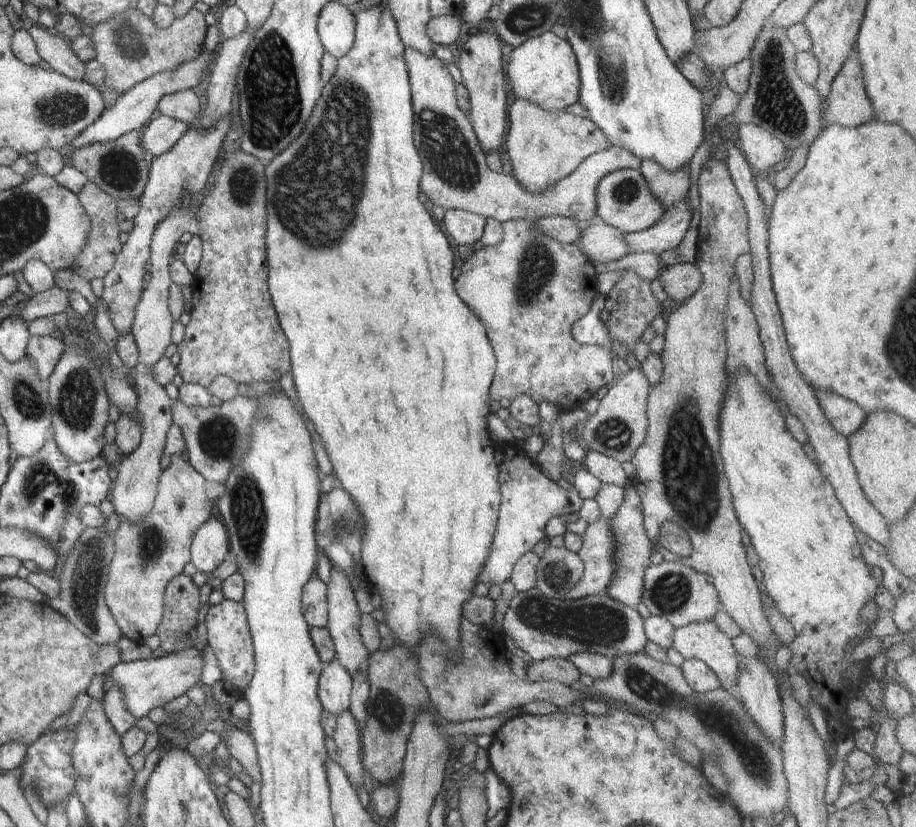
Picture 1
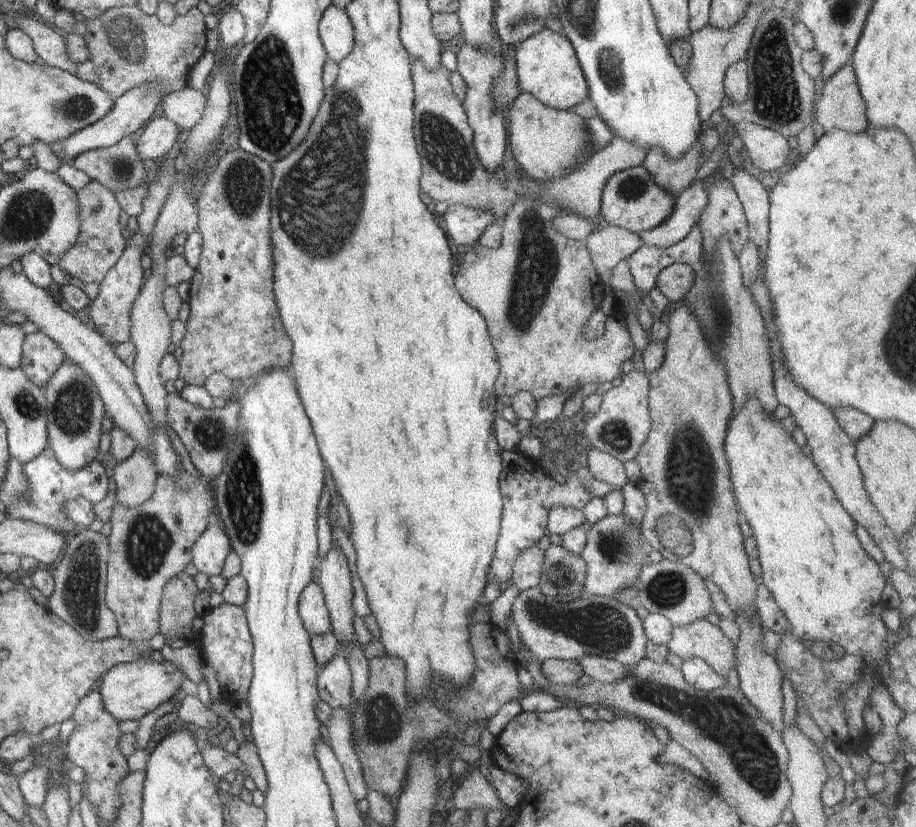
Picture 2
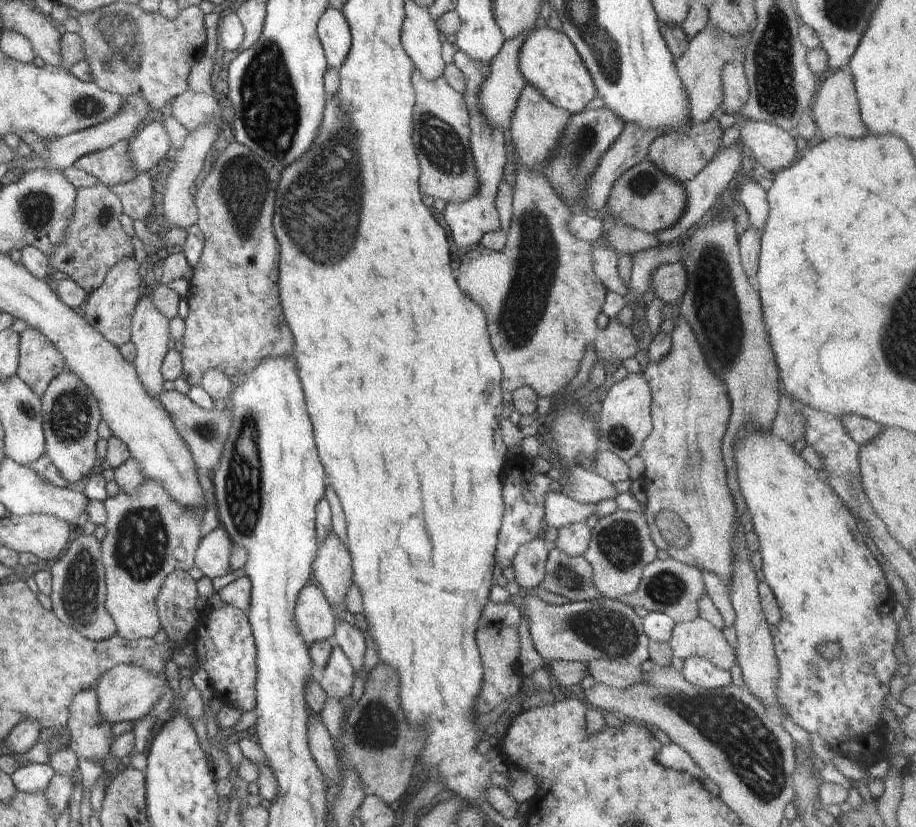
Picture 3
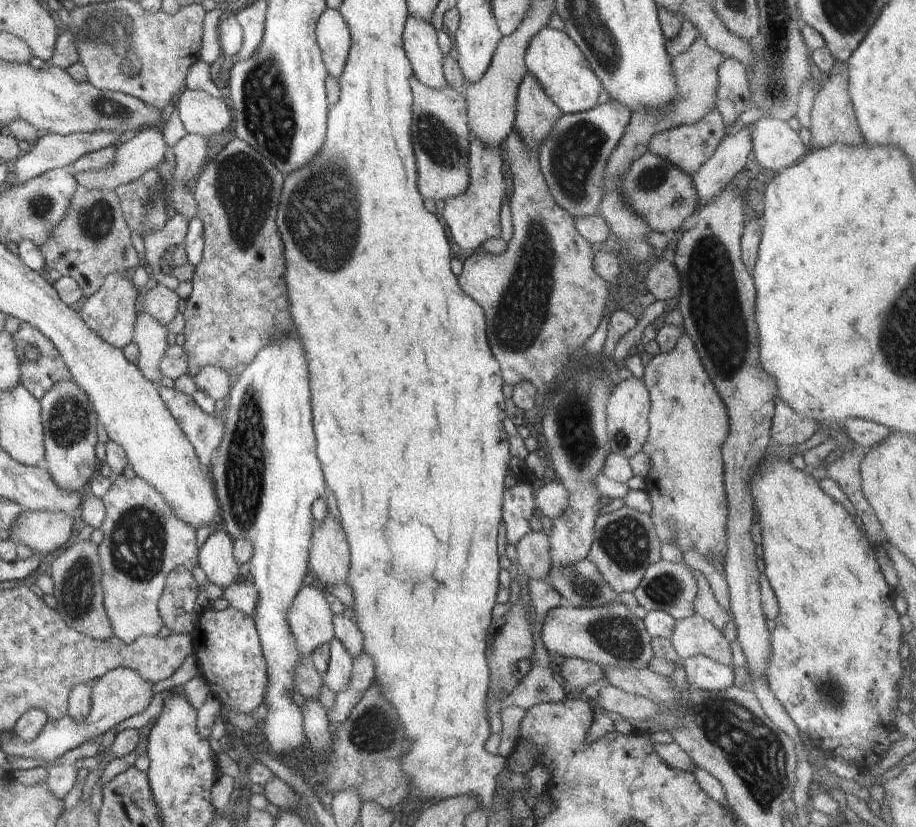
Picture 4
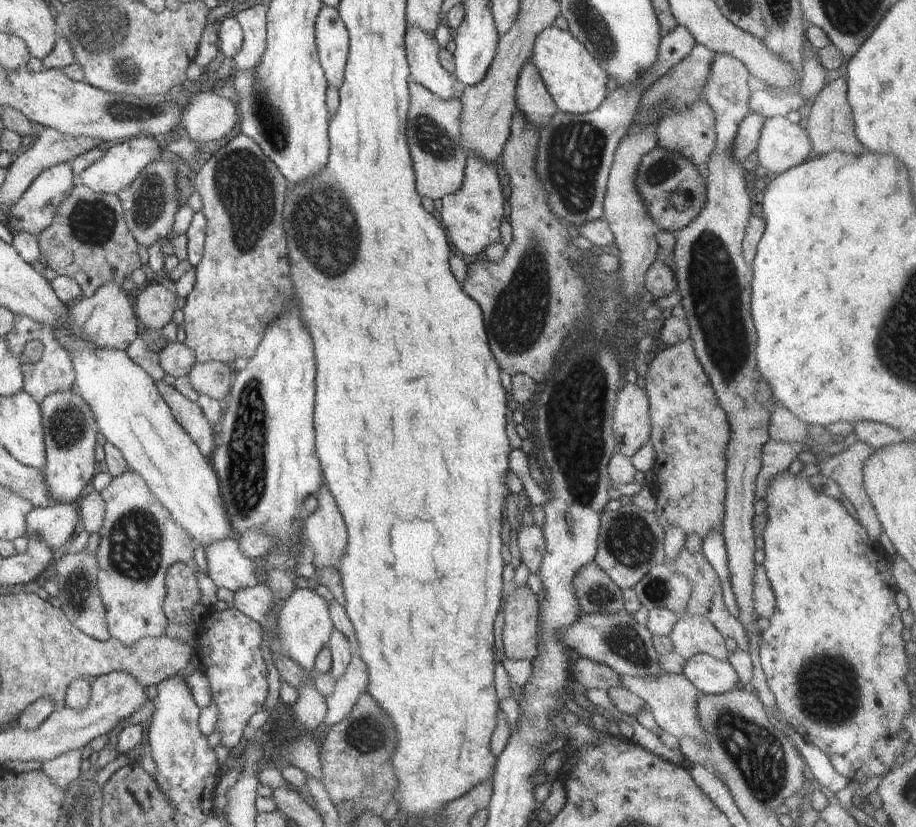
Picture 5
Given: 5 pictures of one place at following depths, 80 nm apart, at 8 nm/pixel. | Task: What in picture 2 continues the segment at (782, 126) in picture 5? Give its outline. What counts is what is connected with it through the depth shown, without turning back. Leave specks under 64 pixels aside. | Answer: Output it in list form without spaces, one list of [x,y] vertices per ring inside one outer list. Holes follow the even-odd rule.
[[[741,122],[734,127],[742,140],[744,158],[758,170],[774,172],[780,167],[785,168],[791,151],[785,136],[754,123]]]

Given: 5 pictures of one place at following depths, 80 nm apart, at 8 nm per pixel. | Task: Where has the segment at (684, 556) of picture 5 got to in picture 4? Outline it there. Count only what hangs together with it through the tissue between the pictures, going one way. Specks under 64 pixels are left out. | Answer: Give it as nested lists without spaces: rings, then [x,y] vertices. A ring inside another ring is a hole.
[[[692,569],[690,572],[696,577],[698,592],[693,604],[695,614],[709,620],[720,631],[727,626],[730,621],[735,621],[730,612],[725,611],[716,600],[711,586],[703,572]]]

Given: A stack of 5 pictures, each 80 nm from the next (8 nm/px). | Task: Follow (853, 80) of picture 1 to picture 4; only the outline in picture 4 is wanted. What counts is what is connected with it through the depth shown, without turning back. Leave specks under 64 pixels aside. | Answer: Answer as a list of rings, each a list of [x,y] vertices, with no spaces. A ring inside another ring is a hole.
[[[842,74],[832,75],[826,84],[816,93],[811,112],[811,146],[825,147],[832,143],[842,143],[846,146],[860,146],[866,140],[858,128],[855,110],[849,95],[849,80]]]

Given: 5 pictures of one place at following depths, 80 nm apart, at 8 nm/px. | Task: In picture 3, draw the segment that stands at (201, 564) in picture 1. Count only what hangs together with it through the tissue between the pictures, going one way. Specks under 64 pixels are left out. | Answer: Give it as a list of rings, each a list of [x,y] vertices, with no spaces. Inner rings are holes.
[[[222,526],[201,538],[195,555],[195,566],[210,581],[230,572],[229,556],[233,543]]]

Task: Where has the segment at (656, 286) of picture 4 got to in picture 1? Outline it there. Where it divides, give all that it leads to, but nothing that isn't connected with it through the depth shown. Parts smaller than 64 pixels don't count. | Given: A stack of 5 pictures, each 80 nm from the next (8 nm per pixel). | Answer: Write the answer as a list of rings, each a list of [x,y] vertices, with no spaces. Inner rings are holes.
[[[678,263],[662,270],[661,283],[672,300],[687,301],[702,284],[703,276],[695,263]]]

